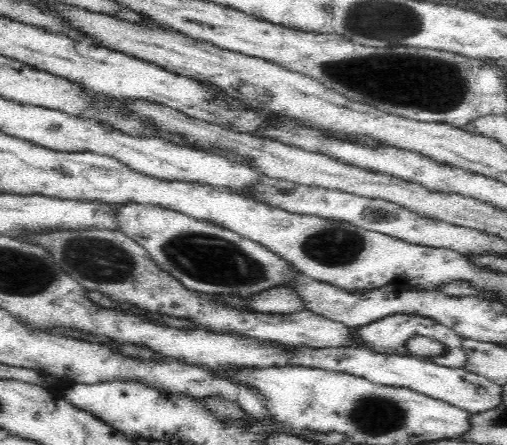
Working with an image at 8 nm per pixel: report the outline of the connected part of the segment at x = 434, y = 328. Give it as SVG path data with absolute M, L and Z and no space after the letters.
M394 315L369 323L363 329L358 327L356 329L350 328L350 336L354 340L358 340L358 345L370 348L376 353L401 356L415 356L409 353L409 349L407 348L408 340L411 340L414 336L422 336L442 343L445 352L438 358L420 357L420 359L428 360L436 365L453 368L462 368L462 365L466 363L466 354L464 354L461 344L462 338L454 330L438 322L434 322L434 320L417 317L416 315Z

